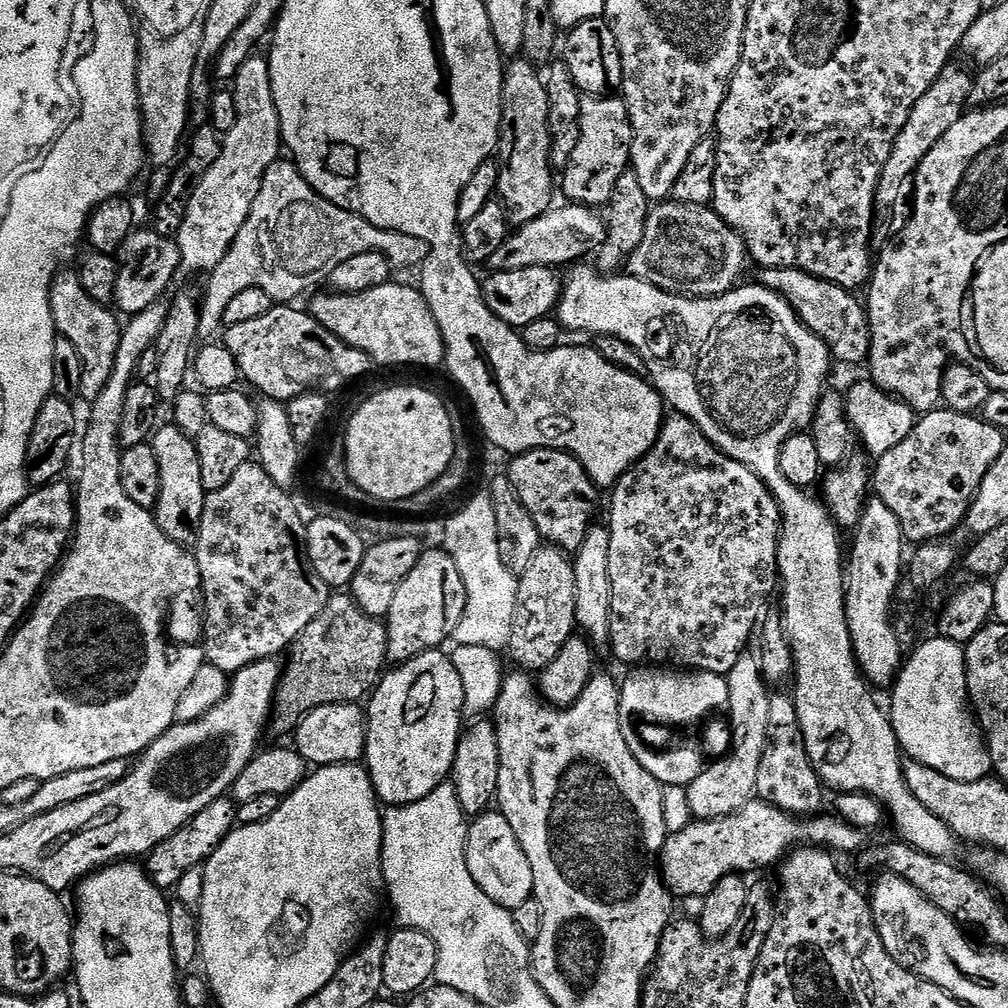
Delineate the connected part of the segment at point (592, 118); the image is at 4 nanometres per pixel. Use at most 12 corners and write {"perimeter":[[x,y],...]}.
{"perimeter":[[580,101],[574,152],[558,188],[573,204],[607,205],[630,168],[628,107]]}

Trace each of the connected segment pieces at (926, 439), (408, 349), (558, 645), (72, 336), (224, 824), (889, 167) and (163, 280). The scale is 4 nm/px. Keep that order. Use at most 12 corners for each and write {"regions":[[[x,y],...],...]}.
{"regions":[[[933,410],[870,484],[905,541],[963,525],[1006,446],[979,415]],[[419,287],[327,290],[310,315],[380,364],[445,363]],[[545,543],[518,576],[508,644],[541,672],[576,630],[573,557]],[[71,271],[51,277],[57,333],[82,362],[80,396],[110,380],[122,324]],[[231,795],[210,802],[146,857],[156,887],[175,889],[237,827]],[[946,67],[910,110],[876,187],[872,239],[908,225],[918,166],[964,115],[971,71]],[[132,231],[118,249],[115,307],[131,318],[178,272],[175,239]]]}

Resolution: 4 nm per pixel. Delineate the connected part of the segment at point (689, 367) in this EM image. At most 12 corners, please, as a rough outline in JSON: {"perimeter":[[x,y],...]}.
{"perimeter":[[577,263],[561,329],[617,336],[780,508],[806,754],[955,857],[852,649],[831,512],[786,482],[830,353],[759,282],[681,296]]}

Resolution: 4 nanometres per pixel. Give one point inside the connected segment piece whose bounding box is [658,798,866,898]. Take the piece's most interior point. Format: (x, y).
(694, 859)

